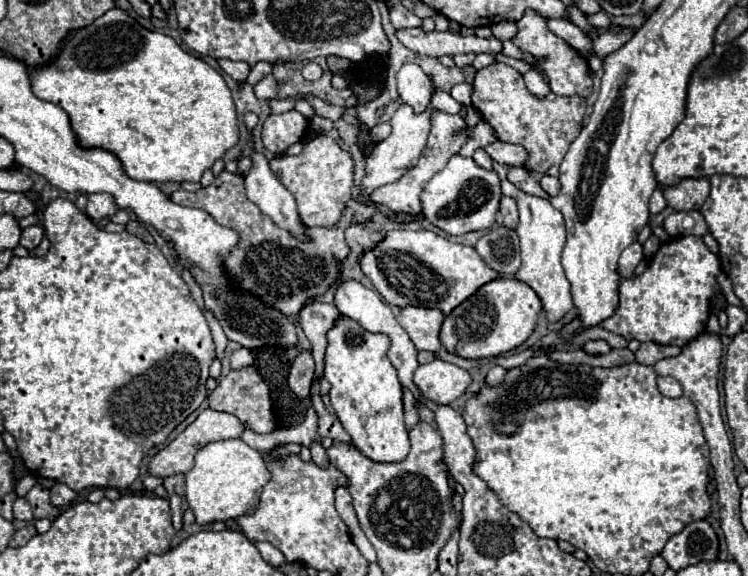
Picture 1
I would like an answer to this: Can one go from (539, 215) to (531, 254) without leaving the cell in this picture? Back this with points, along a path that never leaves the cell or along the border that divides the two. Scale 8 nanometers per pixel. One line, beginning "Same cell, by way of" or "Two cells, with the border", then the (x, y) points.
Same cell, by way of (533, 255)

